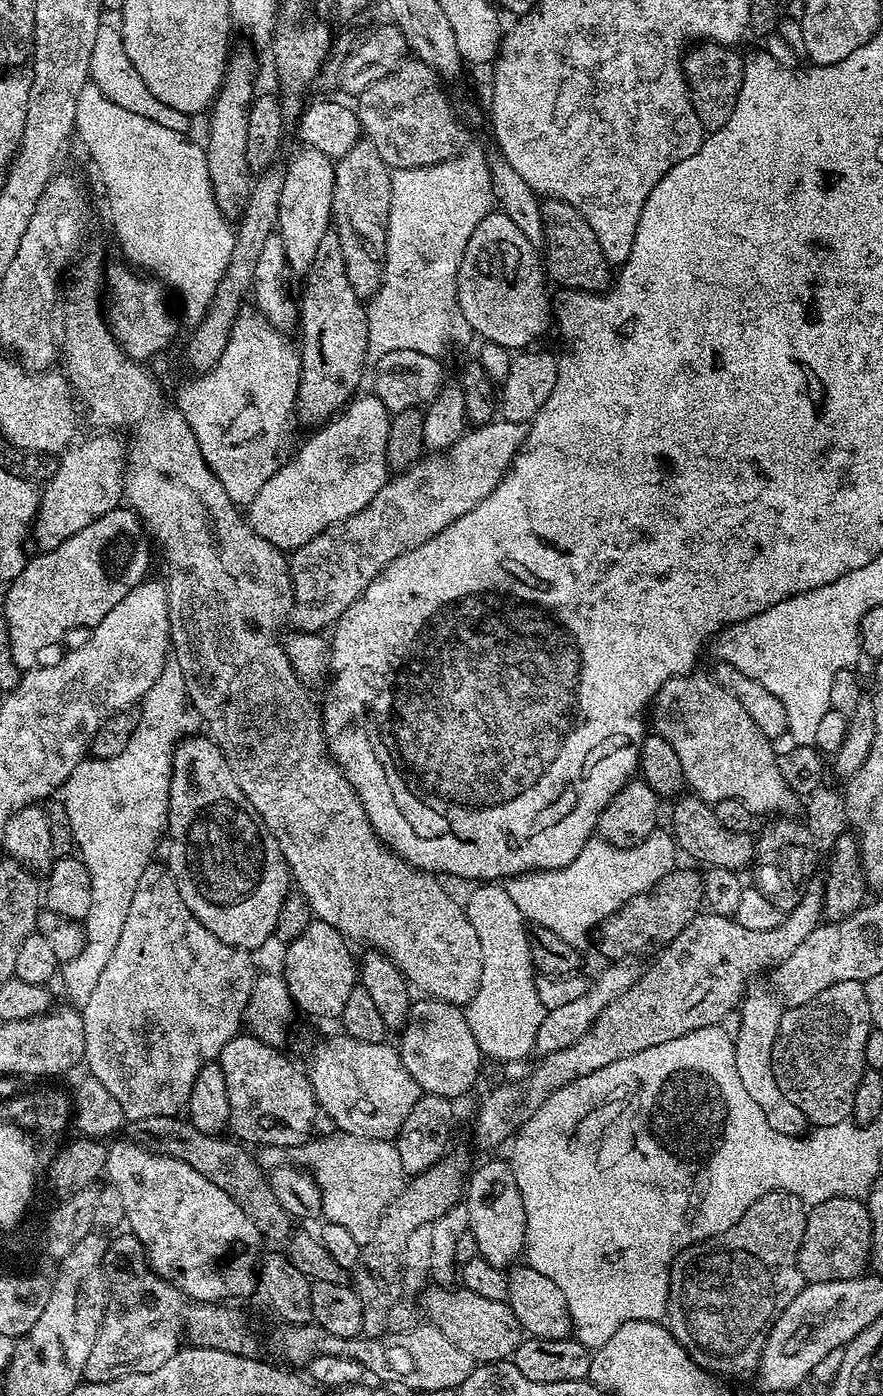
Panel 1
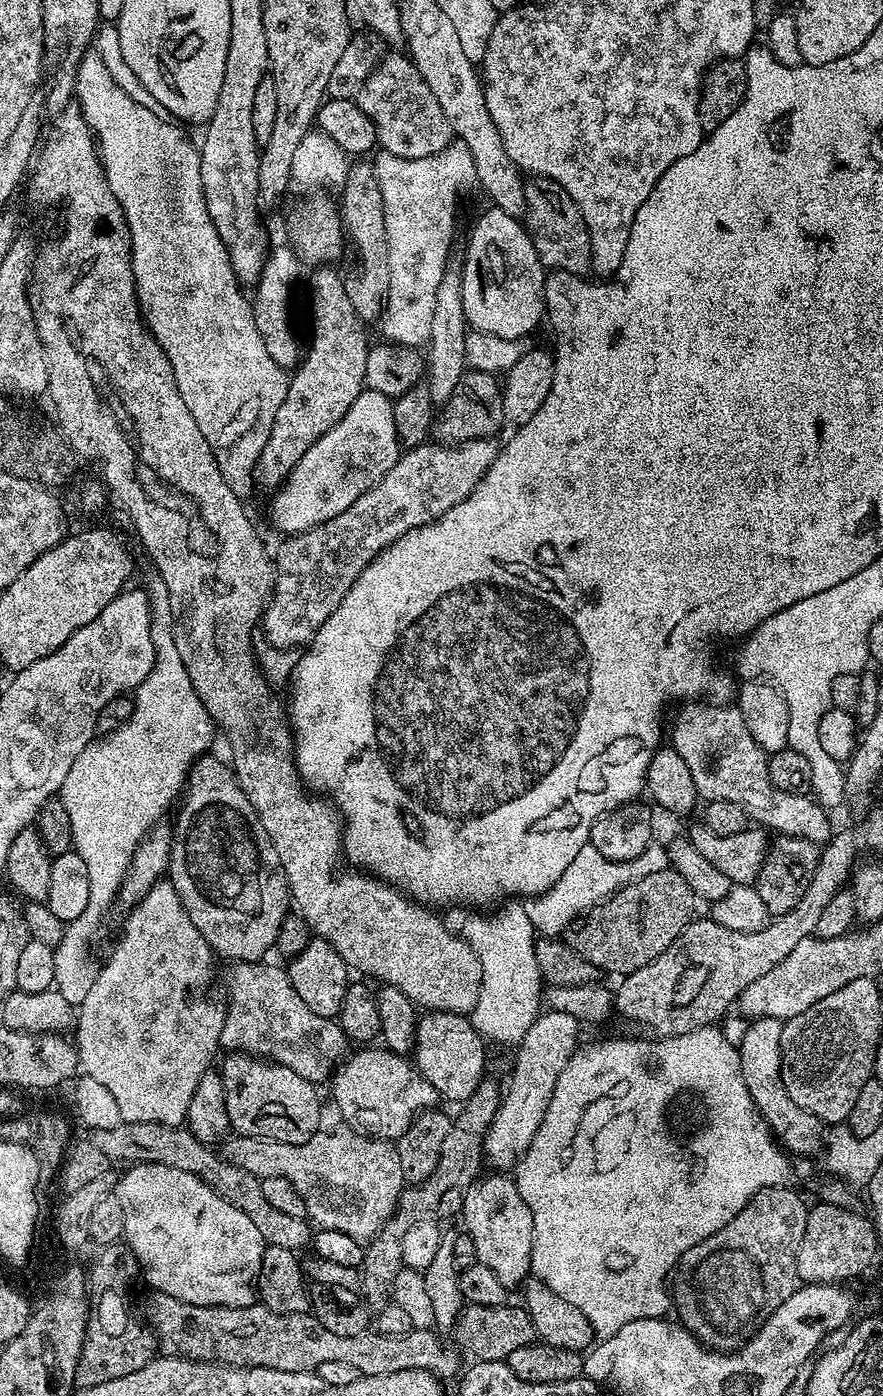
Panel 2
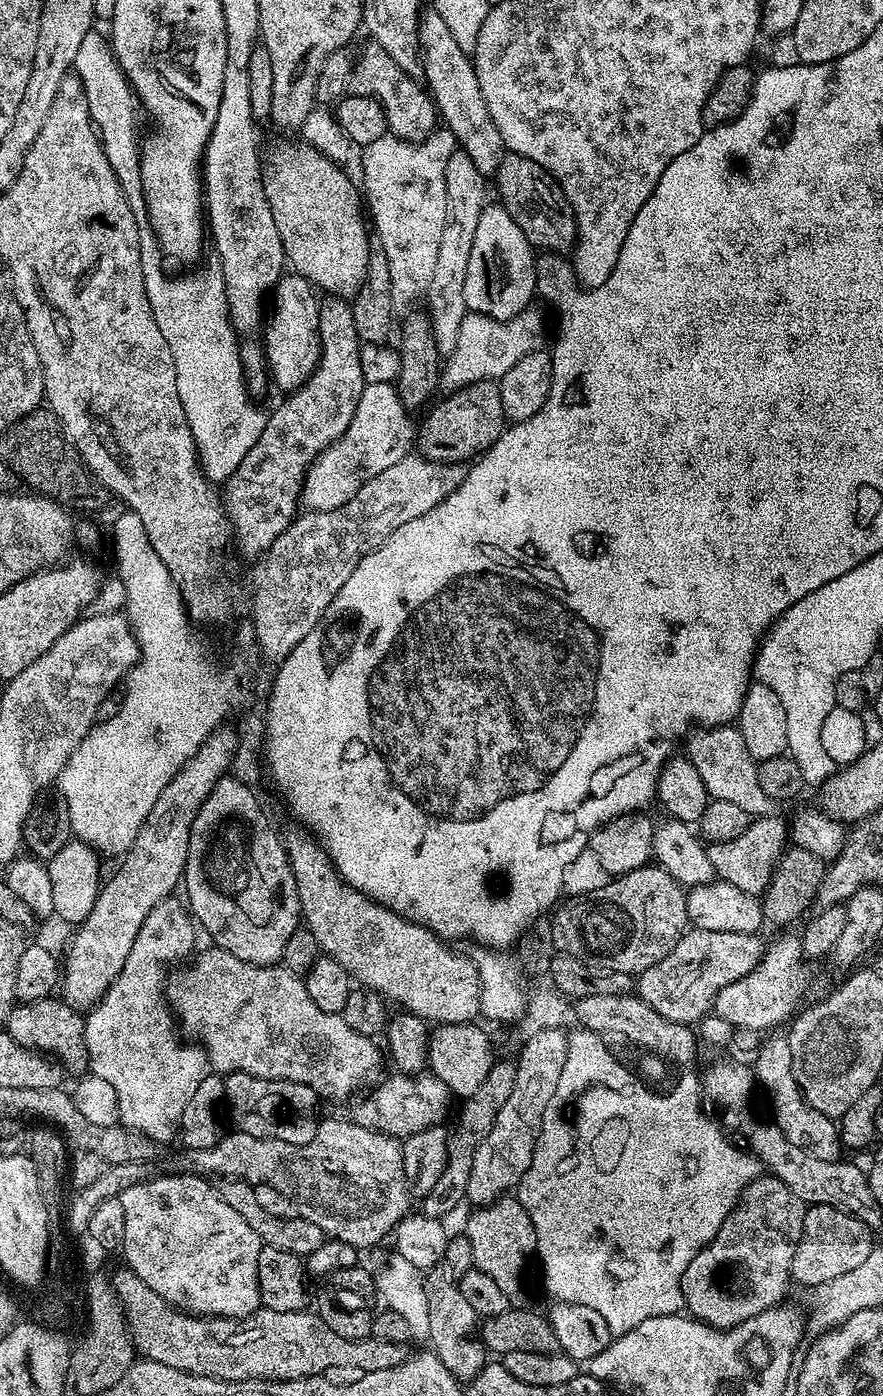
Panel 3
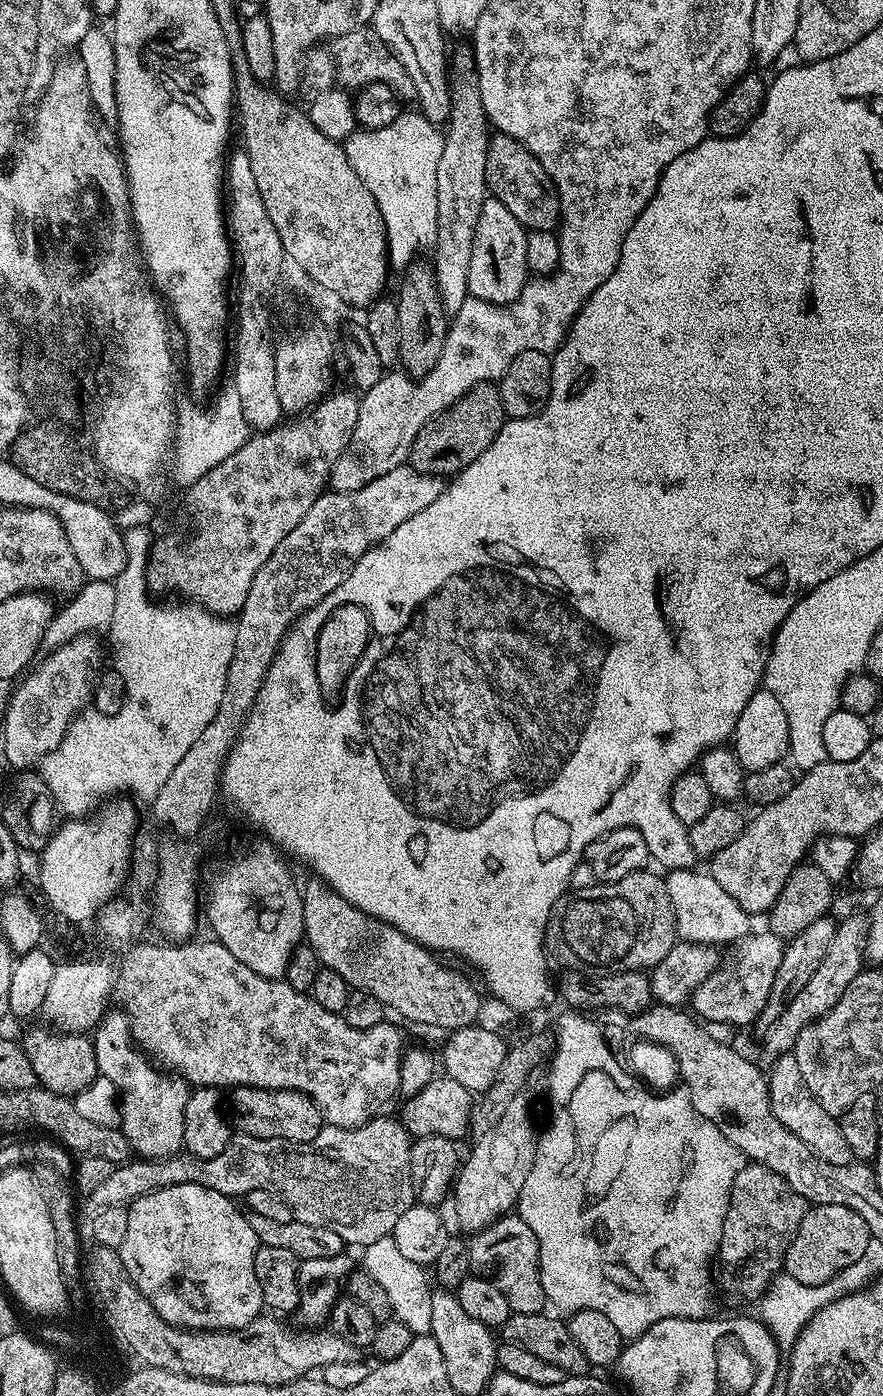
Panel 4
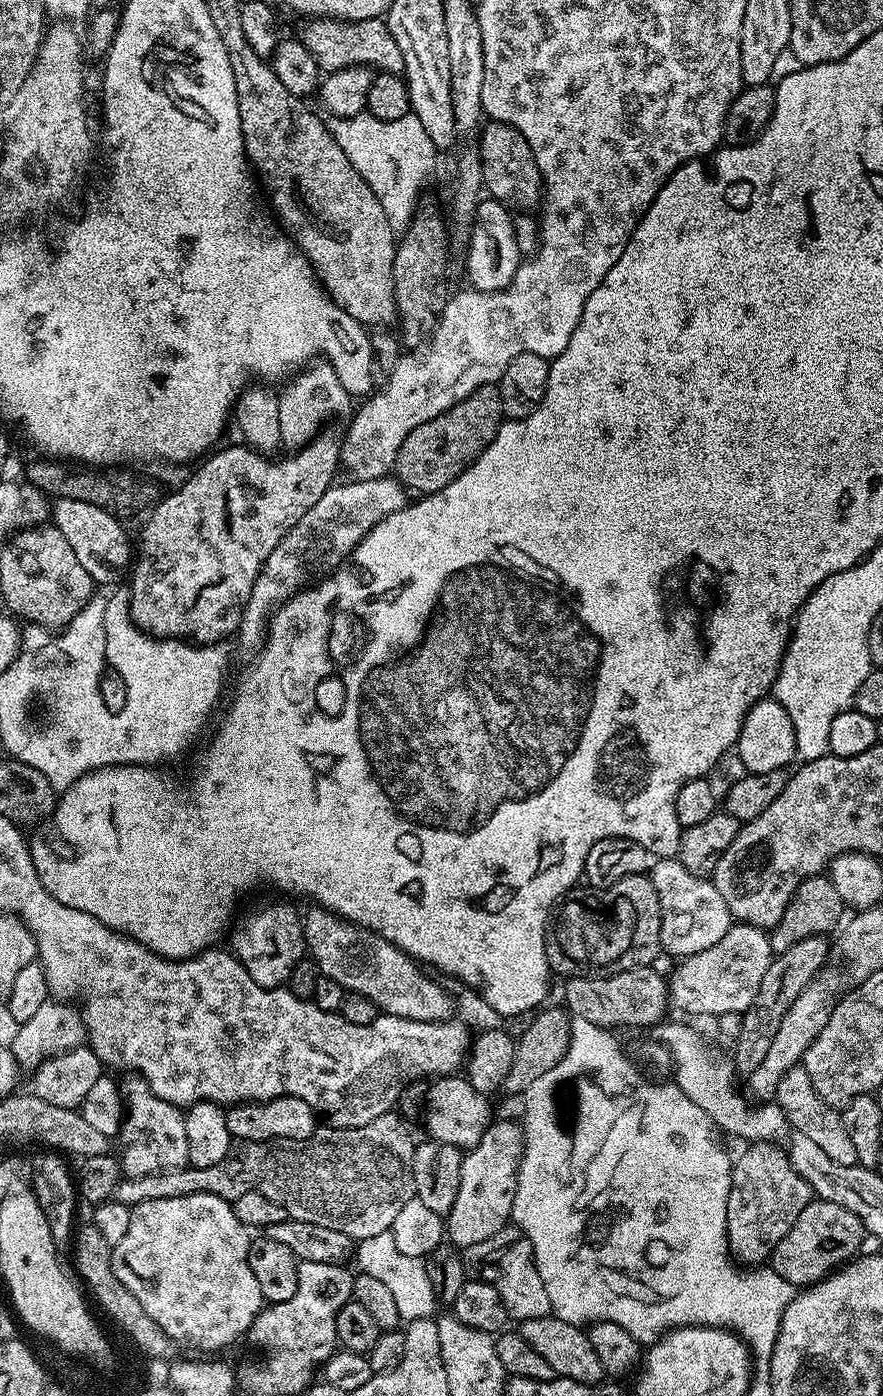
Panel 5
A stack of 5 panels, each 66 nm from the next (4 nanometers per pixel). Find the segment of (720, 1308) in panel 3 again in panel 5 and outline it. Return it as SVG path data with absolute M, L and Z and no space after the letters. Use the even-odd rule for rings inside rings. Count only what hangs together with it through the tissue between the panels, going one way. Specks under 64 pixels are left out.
M749 1143L748 1148L732 1161L732 1189L726 1202L726 1230L728 1250L733 1260L744 1266L760 1266L769 1259L772 1251L786 1238L790 1226L798 1222L798 1214L814 1193L806 1181L796 1173L788 1160L788 1153L779 1143Z

